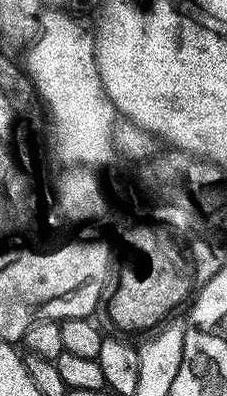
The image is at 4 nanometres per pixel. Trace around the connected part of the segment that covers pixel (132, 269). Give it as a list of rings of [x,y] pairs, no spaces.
[[[134,228],[130,232],[130,244],[134,244],[134,256],[130,256],[130,264],[126,264],[126,272],[116,272],[114,289],[109,289],[106,304],[106,316],[119,328],[119,333],[142,332],[145,328],[154,330],[159,327],[160,321],[166,316],[186,295],[191,295],[190,288],[182,278],[190,278],[190,264],[186,264],[186,256],[182,256],[182,248],[178,248],[178,240],[174,240],[174,232],[170,228]]]

